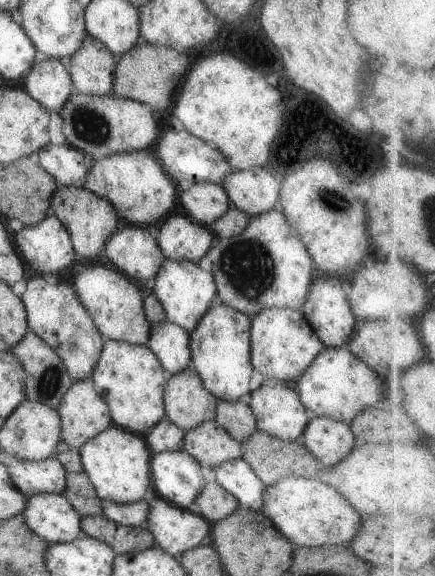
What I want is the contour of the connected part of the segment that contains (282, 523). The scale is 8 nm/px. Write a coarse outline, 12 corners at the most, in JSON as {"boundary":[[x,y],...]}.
{"boundary":[[319,479],[265,486],[259,511],[299,547],[348,544],[360,514]]}

